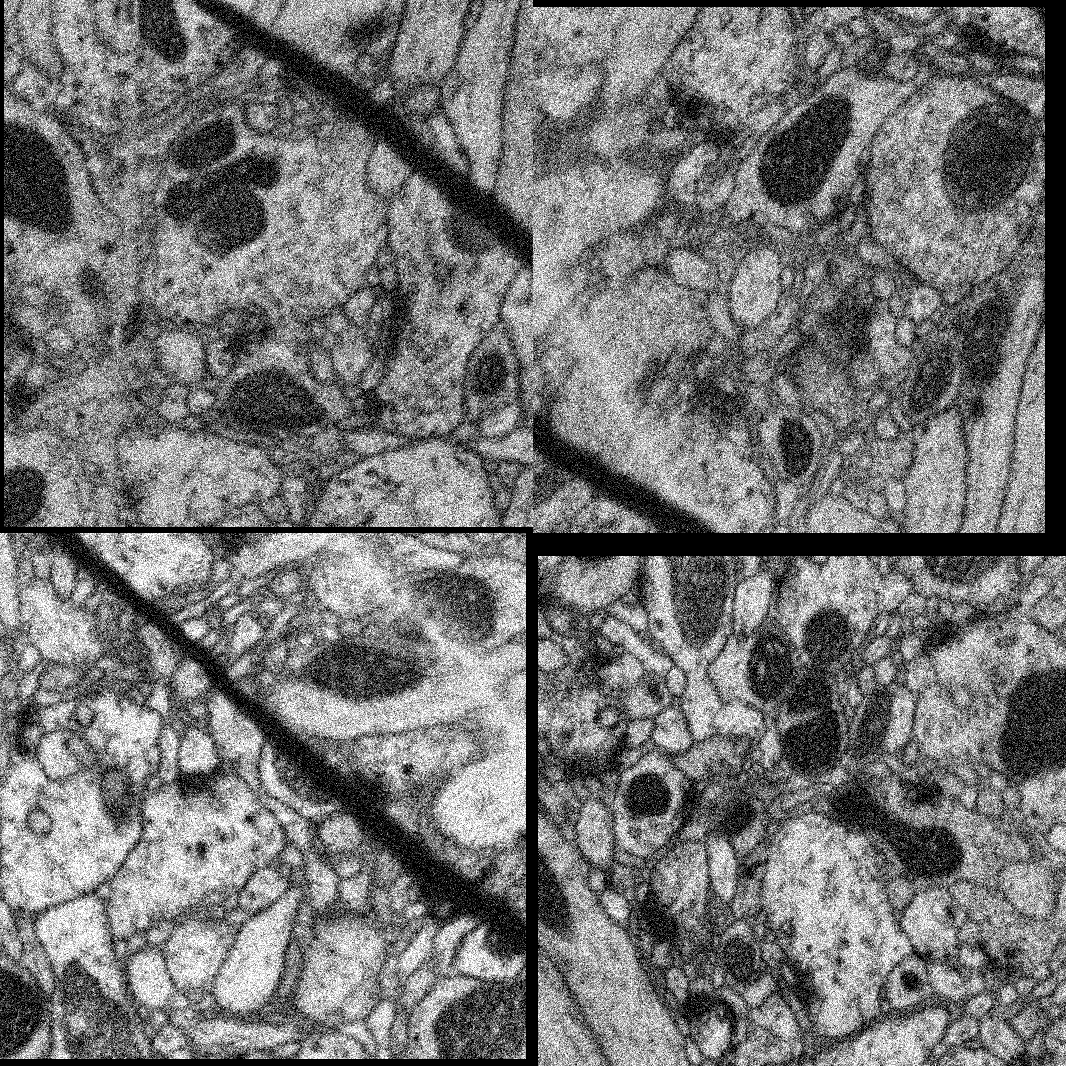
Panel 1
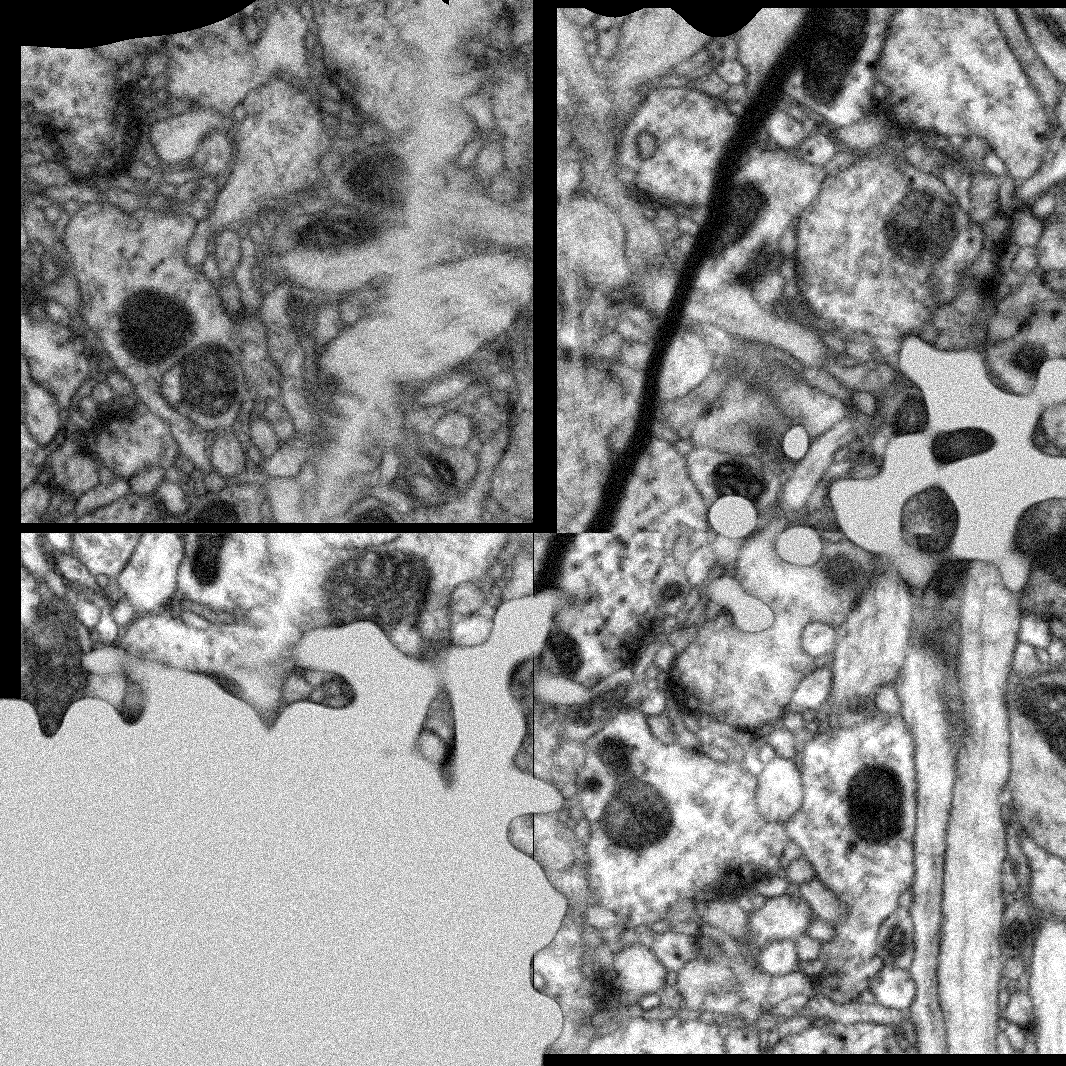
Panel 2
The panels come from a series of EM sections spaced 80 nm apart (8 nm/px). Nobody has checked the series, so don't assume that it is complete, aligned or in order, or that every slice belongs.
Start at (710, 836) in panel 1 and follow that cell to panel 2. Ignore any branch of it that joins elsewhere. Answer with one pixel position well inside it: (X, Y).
(33, 654)

